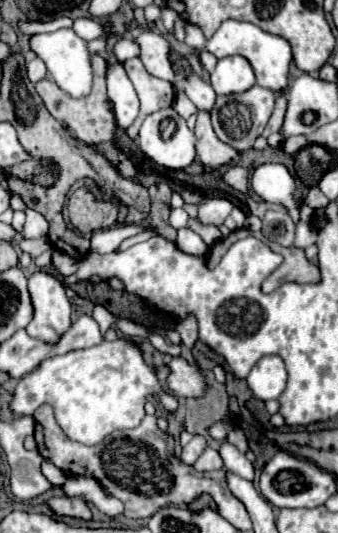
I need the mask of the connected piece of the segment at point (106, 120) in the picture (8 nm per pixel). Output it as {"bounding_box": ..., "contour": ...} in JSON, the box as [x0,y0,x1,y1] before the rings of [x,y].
{"bounding_box":[35,54,115,144],"contour":[[[93,54],[91,56],[91,68],[93,68],[93,88],[83,98],[71,98],[53,80],[39,80],[35,84],[35,90],[41,96],[45,108],[49,110],[49,114],[55,120],[59,120],[61,124],[65,124],[75,138],[79,138],[79,140],[83,140],[87,144],[99,144],[99,142],[113,140],[115,116],[113,116],[113,110],[111,110],[111,102],[107,102],[107,88],[105,88],[105,68],[107,68],[107,62],[101,56]]]}

